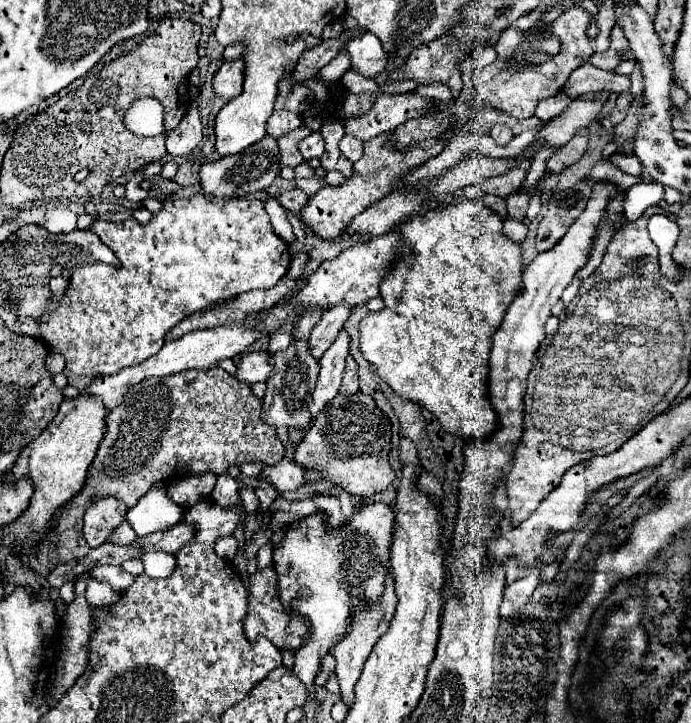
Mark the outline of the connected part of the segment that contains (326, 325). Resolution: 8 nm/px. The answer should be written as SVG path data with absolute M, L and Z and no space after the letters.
M336 304L334 308L328 308L324 312L322 320L314 326L314 330L310 334L310 348L312 348L312 356L316 360L320 360L322 354L336 340L340 328L346 324L346 320L350 316L350 310L352 310L350 304Z

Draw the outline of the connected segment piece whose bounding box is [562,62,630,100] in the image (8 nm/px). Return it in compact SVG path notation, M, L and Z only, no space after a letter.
M586 62L586 64L582 64L582 68L576 68L572 72L572 76L566 82L566 88L562 92L566 92L574 100L576 96L588 94L588 92L612 90L612 92L620 94L620 92L628 92L628 88L630 88L628 76L610 74L610 72L604 72L596 66L592 66L590 62Z

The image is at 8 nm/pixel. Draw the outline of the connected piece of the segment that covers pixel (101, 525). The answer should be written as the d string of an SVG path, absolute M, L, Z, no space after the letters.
M102 496L94 500L84 512L84 540L90 548L96 548L108 540L114 528L120 526L128 508L116 496Z

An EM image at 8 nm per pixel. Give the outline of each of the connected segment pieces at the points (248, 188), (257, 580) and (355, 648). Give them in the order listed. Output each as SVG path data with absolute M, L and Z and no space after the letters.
M272 136L262 138L260 142L252 144L250 148L246 148L240 154L234 156L224 156L216 162L208 162L202 166L200 170L200 182L202 182L202 190L208 196L246 196L252 192L260 192L270 188L270 184L276 180L280 172L280 152L278 152L278 142Z
M272 566L256 570L250 576L250 596L248 596L248 616L244 620L244 634L254 644L258 636L266 636L280 650L298 650L304 642L304 636L310 632L308 620L304 616L294 616L286 612L278 594L276 594L276 572Z
M392 572L386 576L386 590L382 594L382 600L380 604L376 606L366 606L364 602L356 602L356 610L353 612L352 626L350 626L350 632L346 632L344 638L340 638L332 652L334 652L334 658L336 658L336 678L340 682L340 690L342 690L342 700L344 704L352 706L354 704L354 686L358 682L358 676L362 672L362 664L366 662L366 658L370 656L370 652L374 650L374 644L378 642L378 638L388 630L390 622L394 616L394 610L396 610L396 592L394 592L394 582L392 582Z

